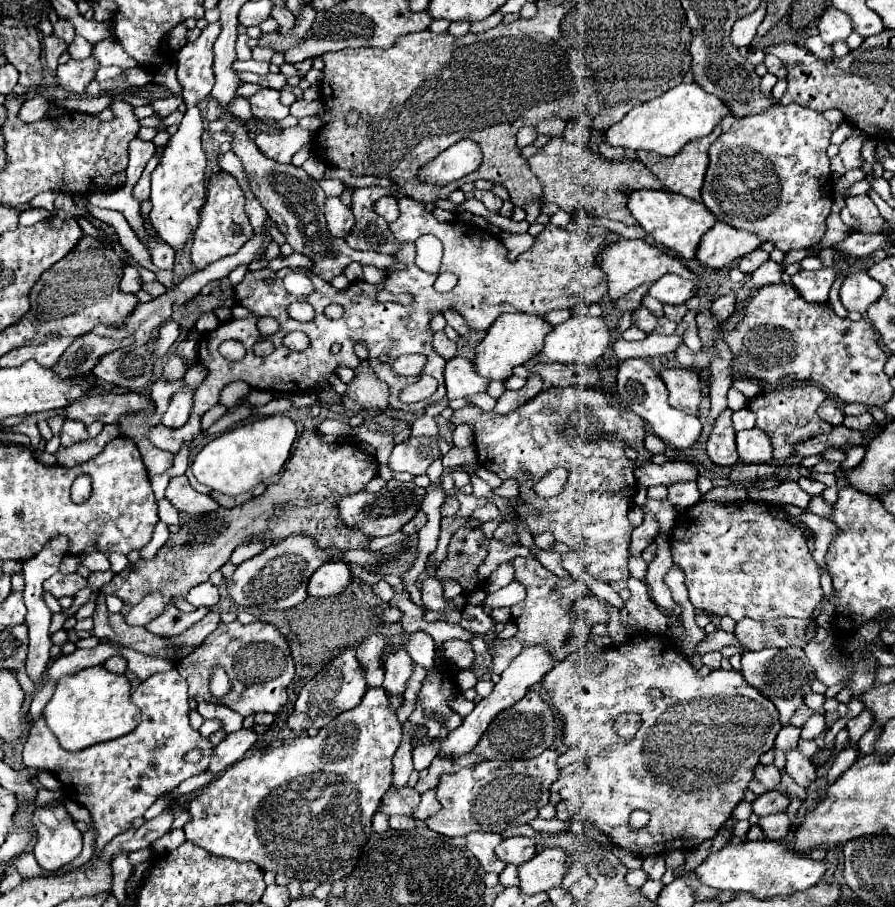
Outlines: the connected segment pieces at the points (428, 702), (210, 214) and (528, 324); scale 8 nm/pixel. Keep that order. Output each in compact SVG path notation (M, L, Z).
M450 661L436 663L426 679L422 689L416 695L416 703L422 705L426 719L434 719L444 725L448 731L456 729L462 723L462 717L450 707L450 701L456 697L456 669Z
M226 171L212 175L208 179L208 199L202 209L202 223L192 239L192 263L196 265L196 269L206 269L206 265L226 255L234 255L252 235L254 231L248 215L244 213L244 193L238 181Z
M502 313L476 347L476 357L474 357L476 373L486 377L488 381L506 381L512 375L514 367L524 365L536 353L542 351L544 337L550 331L552 325L548 325L542 317L526 315L526 313Z

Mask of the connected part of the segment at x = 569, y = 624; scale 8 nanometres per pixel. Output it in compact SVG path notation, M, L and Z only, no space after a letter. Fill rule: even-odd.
M516 557L514 569L516 569L516 579L528 589L528 597L510 609L512 621L518 627L514 637L520 639L524 647L544 645L546 651L550 651L556 661L562 661L568 653L572 653L572 649L580 647L580 645L566 645L566 641L576 633L576 619L568 611L578 599L590 593L586 583L578 579L560 579L558 575L542 567L542 563L534 557Z

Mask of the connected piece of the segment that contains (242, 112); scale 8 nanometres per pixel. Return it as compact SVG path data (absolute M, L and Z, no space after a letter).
M237 97L231 102L230 106L227 107L227 110L232 114L241 117L242 120L256 118L252 114L249 98Z

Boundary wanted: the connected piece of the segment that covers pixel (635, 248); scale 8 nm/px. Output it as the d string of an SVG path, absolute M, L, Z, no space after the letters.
M624 239L624 241L618 241L618 243L614 243L614 245L608 245L608 247L602 251L600 267L602 267L602 271L608 275L608 295L610 295L612 299L618 299L618 297L622 297L624 293L628 293L628 291L632 291L632 289L636 289L636 287L640 287L640 285L644 285L644 283L654 283L654 281L658 281L660 277L668 275L668 273L676 273L676 275L680 275L680 277L684 277L684 279L692 279L695 283L692 292L693 296L695 296L700 283L698 275L694 275L694 273L682 263L682 259L678 259L676 255L672 255L672 253L668 253L668 251L664 251L664 249L660 249L660 247L652 245L652 243L648 243L648 241L640 241L640 239L638 239L638 241L626 241L626 239Z

